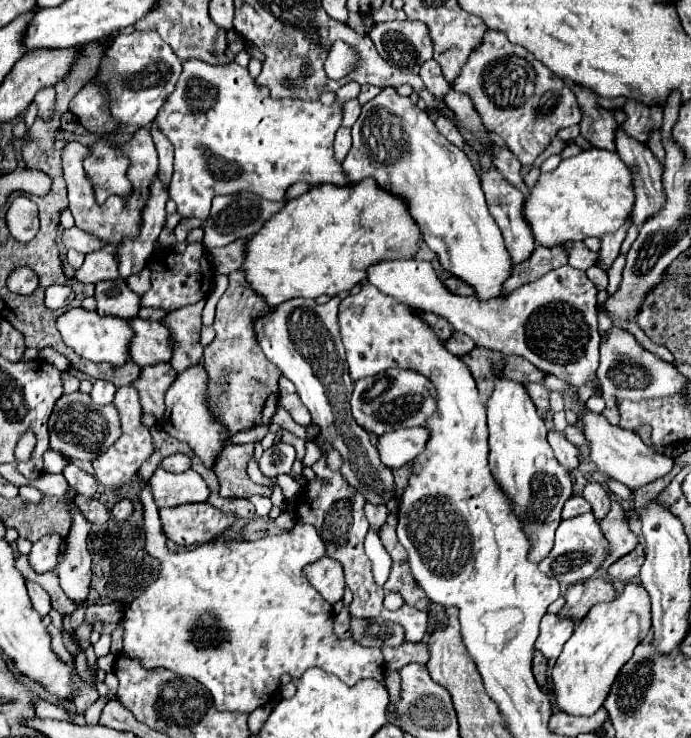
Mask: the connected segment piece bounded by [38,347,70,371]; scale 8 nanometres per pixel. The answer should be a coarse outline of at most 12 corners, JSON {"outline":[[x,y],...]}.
{"outline":[[52,347],[40,349],[40,359],[60,371],[70,369],[70,361]]}

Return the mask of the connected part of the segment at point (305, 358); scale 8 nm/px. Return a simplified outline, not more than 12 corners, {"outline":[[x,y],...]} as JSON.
{"outline":[[340,297],[288,299],[256,339],[366,501],[392,471],[350,413]]}

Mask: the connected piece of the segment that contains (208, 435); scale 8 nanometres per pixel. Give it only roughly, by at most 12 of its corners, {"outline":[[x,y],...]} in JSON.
{"outline":[[196,363],[166,391],[168,435],[212,469],[230,443]]}

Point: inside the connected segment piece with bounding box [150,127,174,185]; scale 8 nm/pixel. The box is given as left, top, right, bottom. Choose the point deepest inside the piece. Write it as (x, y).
(165, 152)

